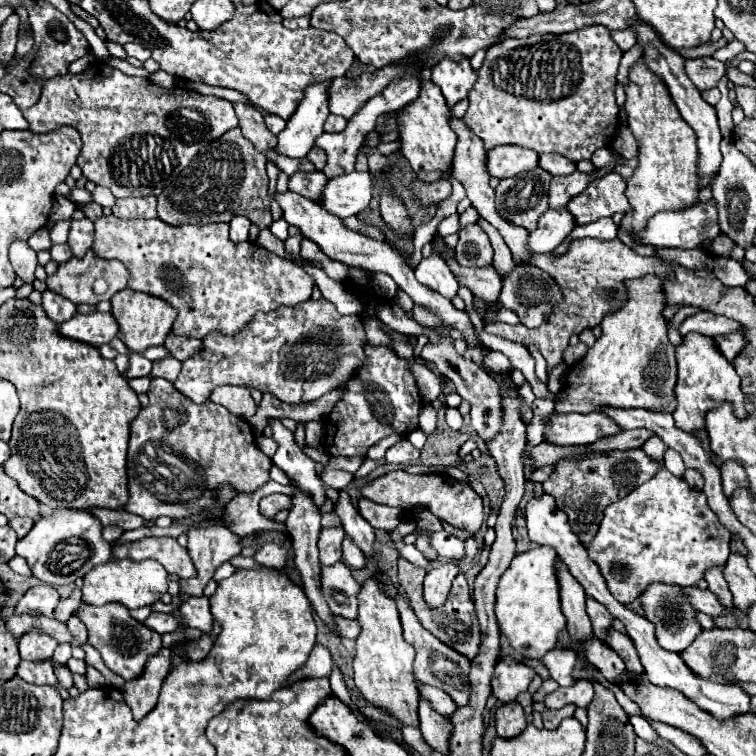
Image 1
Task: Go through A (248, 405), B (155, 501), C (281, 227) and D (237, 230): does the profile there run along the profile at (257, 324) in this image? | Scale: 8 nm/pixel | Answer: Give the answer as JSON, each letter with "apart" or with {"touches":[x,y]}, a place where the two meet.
{"A":{"touches":[224,385]},"B":{"touches":[188,397]},"C":"apart","D":"apart"}

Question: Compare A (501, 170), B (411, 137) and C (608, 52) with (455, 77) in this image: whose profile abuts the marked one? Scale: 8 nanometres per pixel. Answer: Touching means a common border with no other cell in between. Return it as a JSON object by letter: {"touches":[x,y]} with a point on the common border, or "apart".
{"A":"apart","B":{"touches":[439,89]},"C":{"touches":[473,84]}}

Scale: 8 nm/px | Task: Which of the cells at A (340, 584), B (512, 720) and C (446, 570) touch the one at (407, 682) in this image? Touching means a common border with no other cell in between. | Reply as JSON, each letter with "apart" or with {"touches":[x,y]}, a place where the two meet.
{"A":{"touches":[357,602]},"B":"apart","C":"apart"}

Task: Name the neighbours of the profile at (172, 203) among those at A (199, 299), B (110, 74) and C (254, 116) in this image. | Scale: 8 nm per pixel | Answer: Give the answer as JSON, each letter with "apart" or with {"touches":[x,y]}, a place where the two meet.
{"A":{"touches":[189,223]},"B":{"touches":[195,155]},"C":{"touches":[250,141]}}

